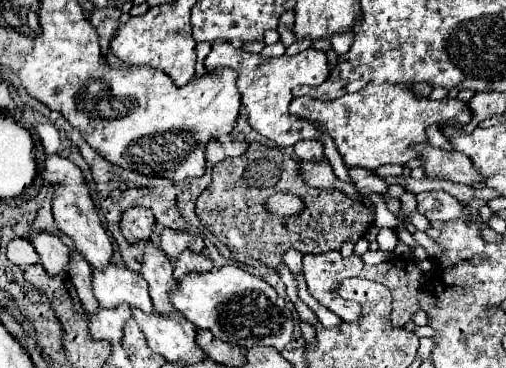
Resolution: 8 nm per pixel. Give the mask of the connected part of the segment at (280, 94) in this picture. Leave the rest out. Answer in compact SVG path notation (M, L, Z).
M216 41L212 45L212 51L206 57L204 65L210 71L212 69L218 69L218 67L230 67L230 69L234 69L238 73L238 91L242 95L242 105L248 109L248 123L258 133L262 133L264 137L272 139L280 147L296 145L302 139L318 139L324 145L324 155L330 161L336 177L340 181L346 181L348 183L348 167L346 167L342 155L338 153L332 137L328 133L324 133L320 129L320 125L312 125L306 119L292 117L290 111L288 111L290 101L292 101L292 93L290 93L292 87L296 87L296 85L316 87L316 85L320 85L320 83L324 83L328 79L330 67L328 67L328 61L326 61L326 53L324 51L318 51L318 49L310 47L306 51L300 51L294 57L282 55L282 57L270 59L270 57L258 55L258 53L248 53L248 51L240 49L240 47L234 47L232 43Z

